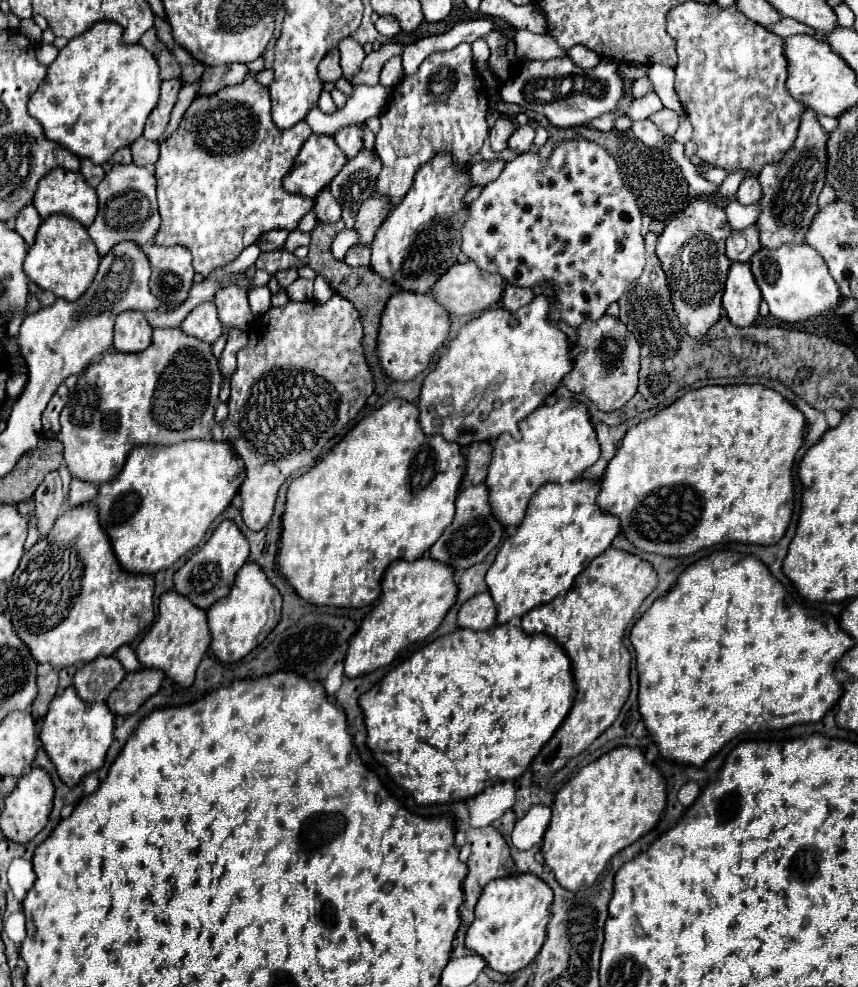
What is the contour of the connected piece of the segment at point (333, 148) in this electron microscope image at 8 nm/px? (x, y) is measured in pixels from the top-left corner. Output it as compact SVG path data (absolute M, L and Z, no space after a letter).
M311 134L283 178L283 188L293 194L315 198L317 192L331 184L345 162L347 156L343 156L333 136Z

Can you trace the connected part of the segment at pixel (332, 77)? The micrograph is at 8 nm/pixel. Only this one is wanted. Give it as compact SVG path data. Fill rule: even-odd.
M333 48L325 54L325 58L319 64L319 76L323 82L337 82L341 78L341 68L339 68L339 50Z

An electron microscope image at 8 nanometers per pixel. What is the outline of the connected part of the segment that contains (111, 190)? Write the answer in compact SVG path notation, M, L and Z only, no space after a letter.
M113 164L97 186L97 196L99 214L89 226L89 236L97 244L101 256L123 240L133 240L139 246L153 240L159 228L159 212L155 198L155 176L149 168L139 168L135 164Z

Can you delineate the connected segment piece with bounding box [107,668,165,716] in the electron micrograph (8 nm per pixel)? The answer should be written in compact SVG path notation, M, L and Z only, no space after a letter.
M141 668L139 672L131 672L111 692L107 706L111 708L111 712L121 716L133 714L149 696L153 696L161 688L163 678L165 674L155 668Z

